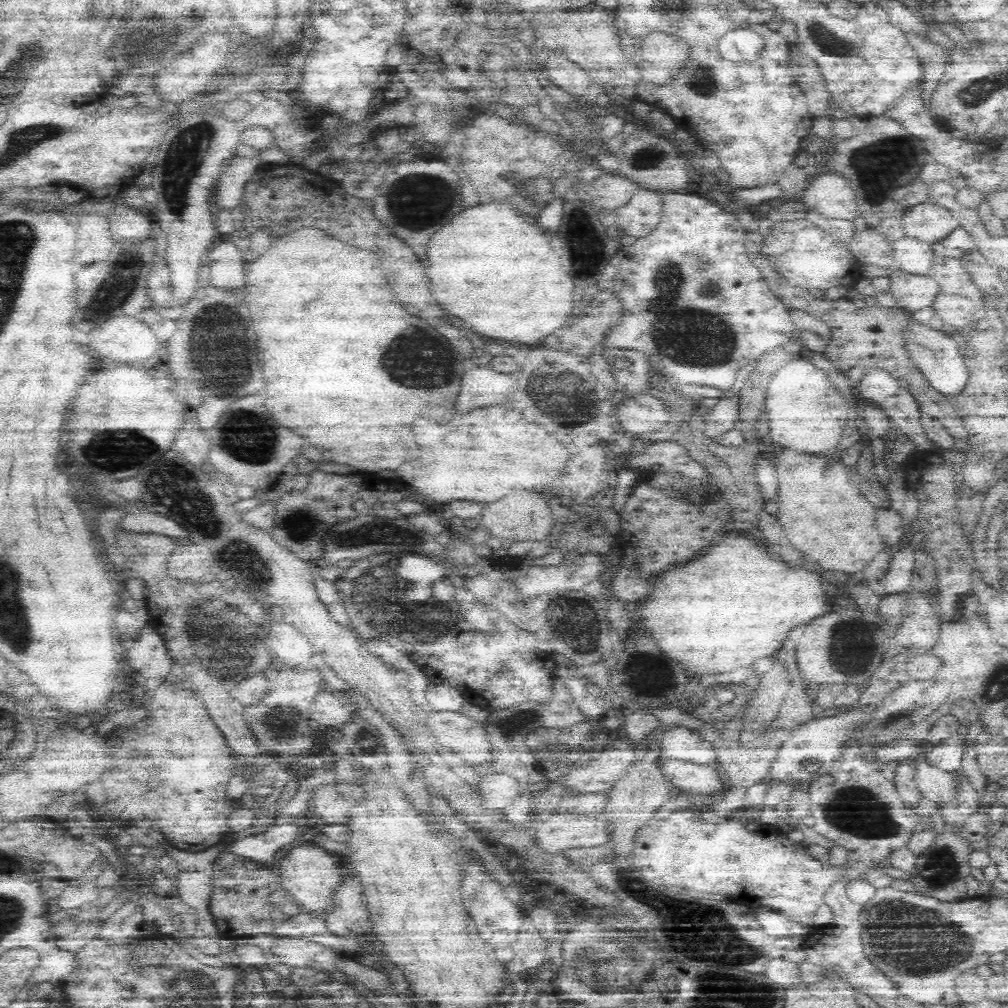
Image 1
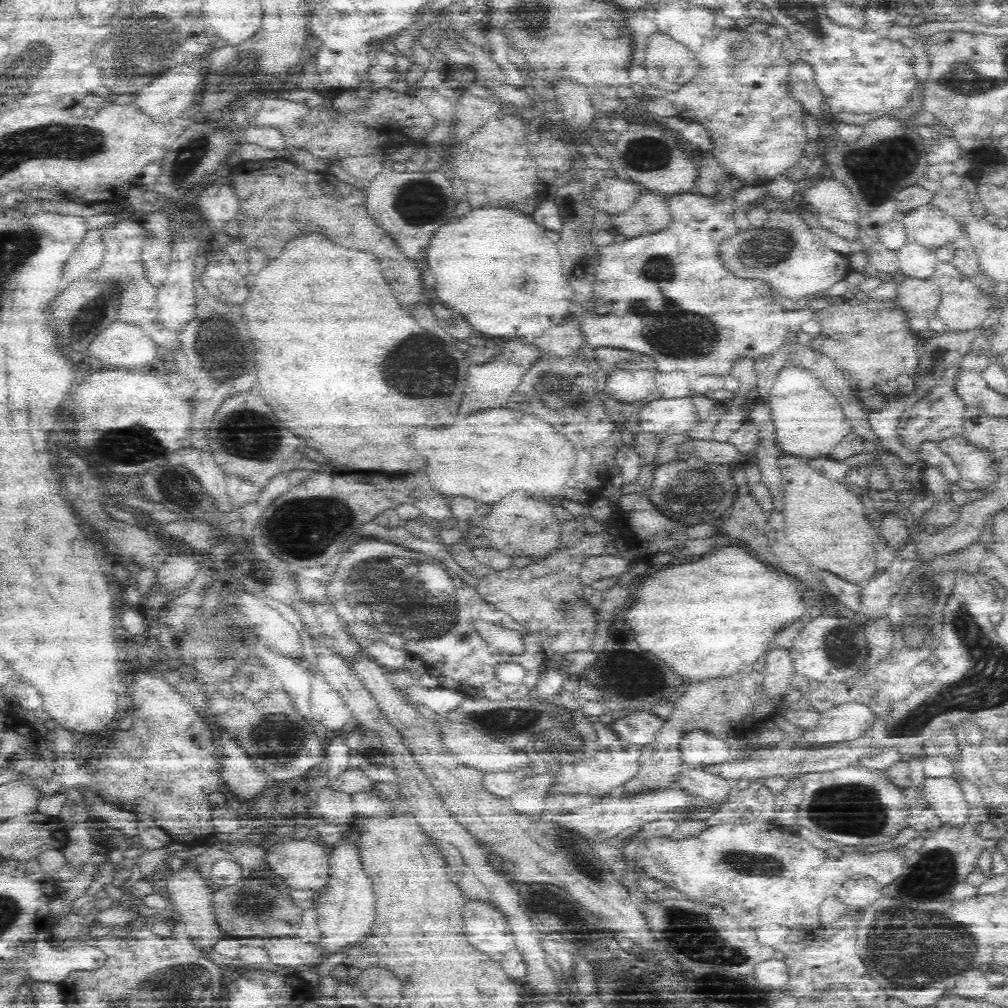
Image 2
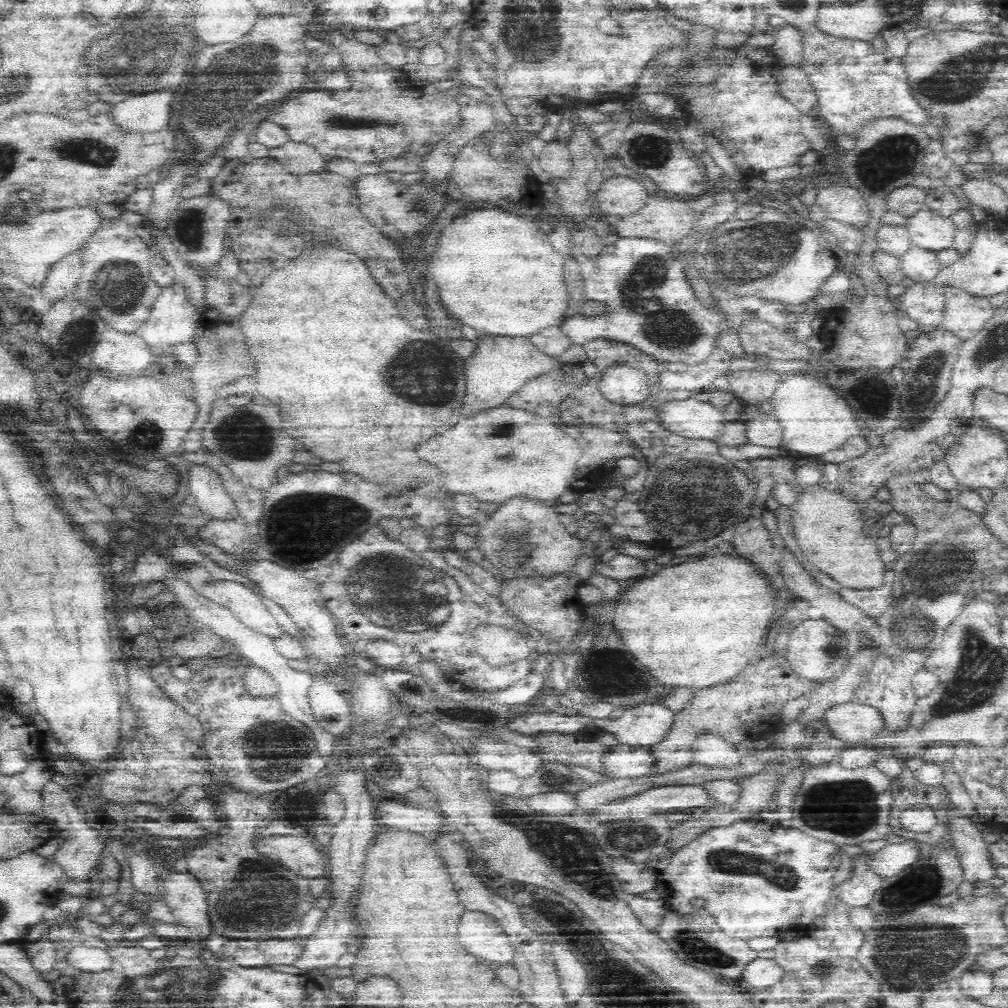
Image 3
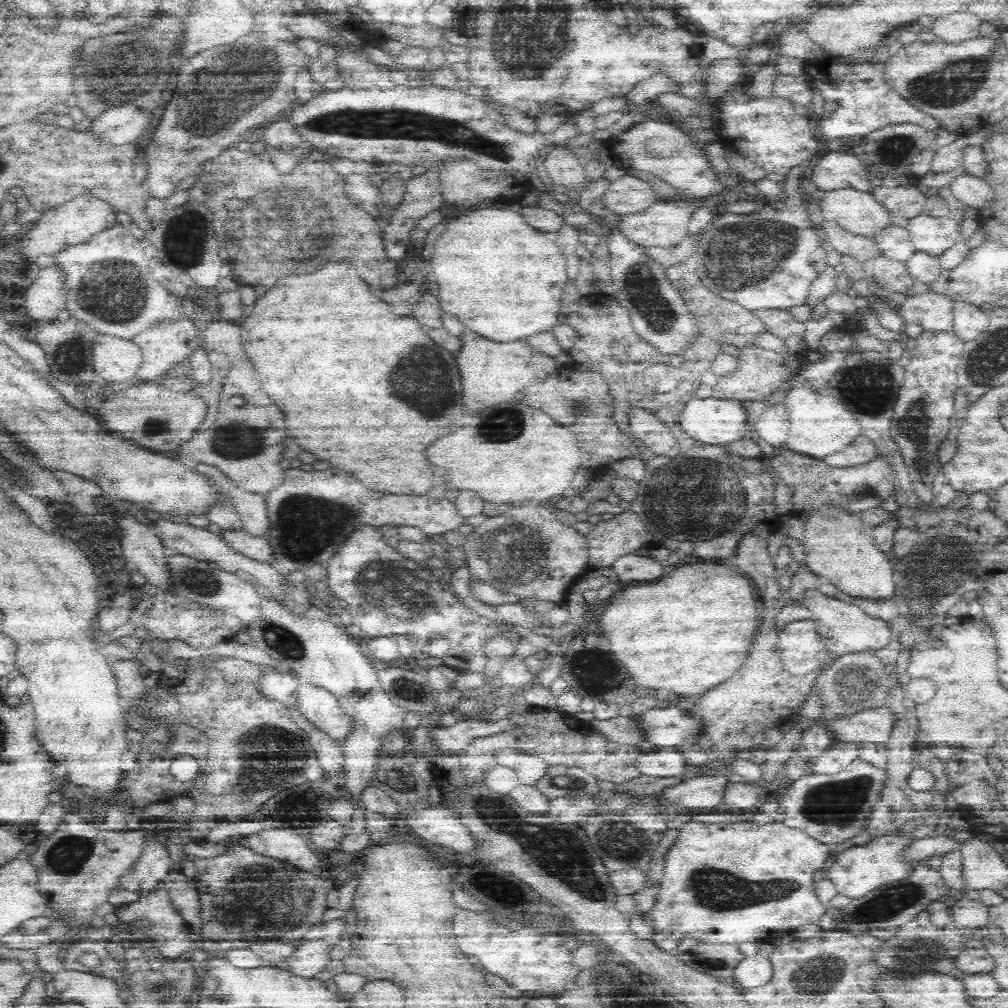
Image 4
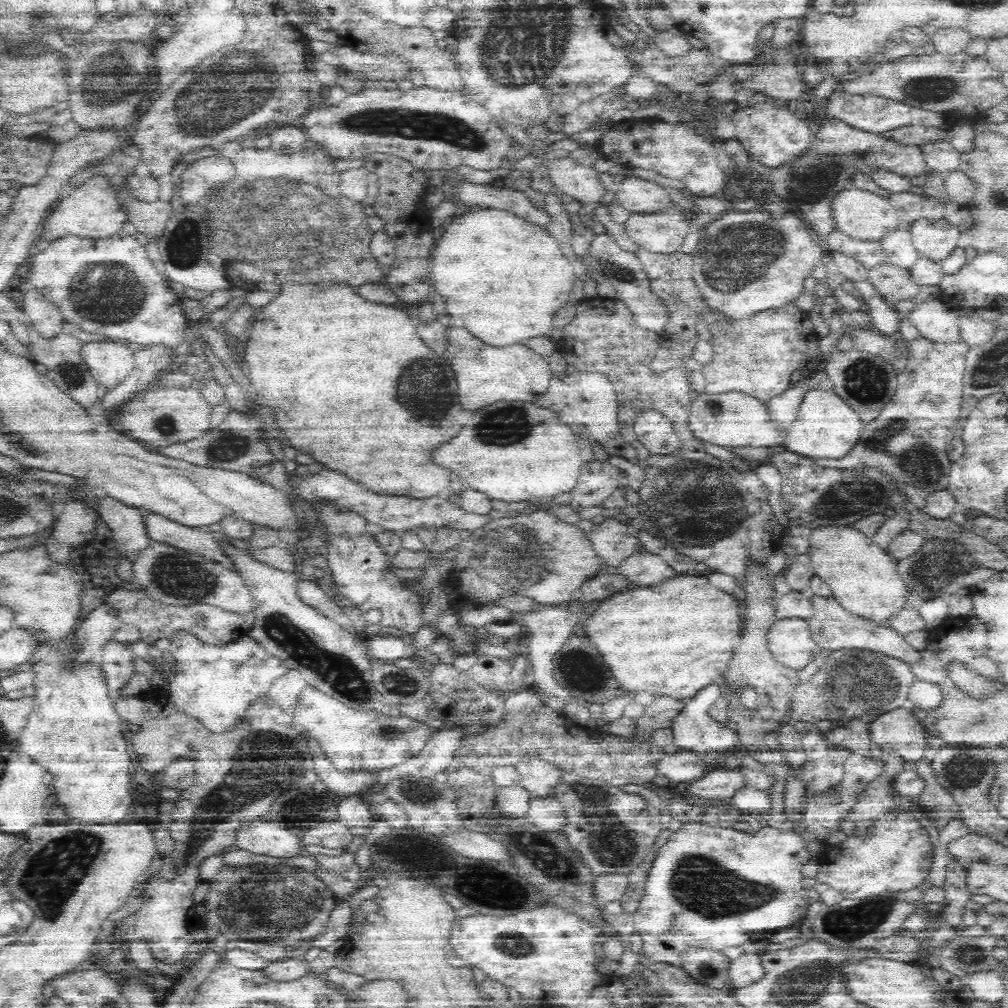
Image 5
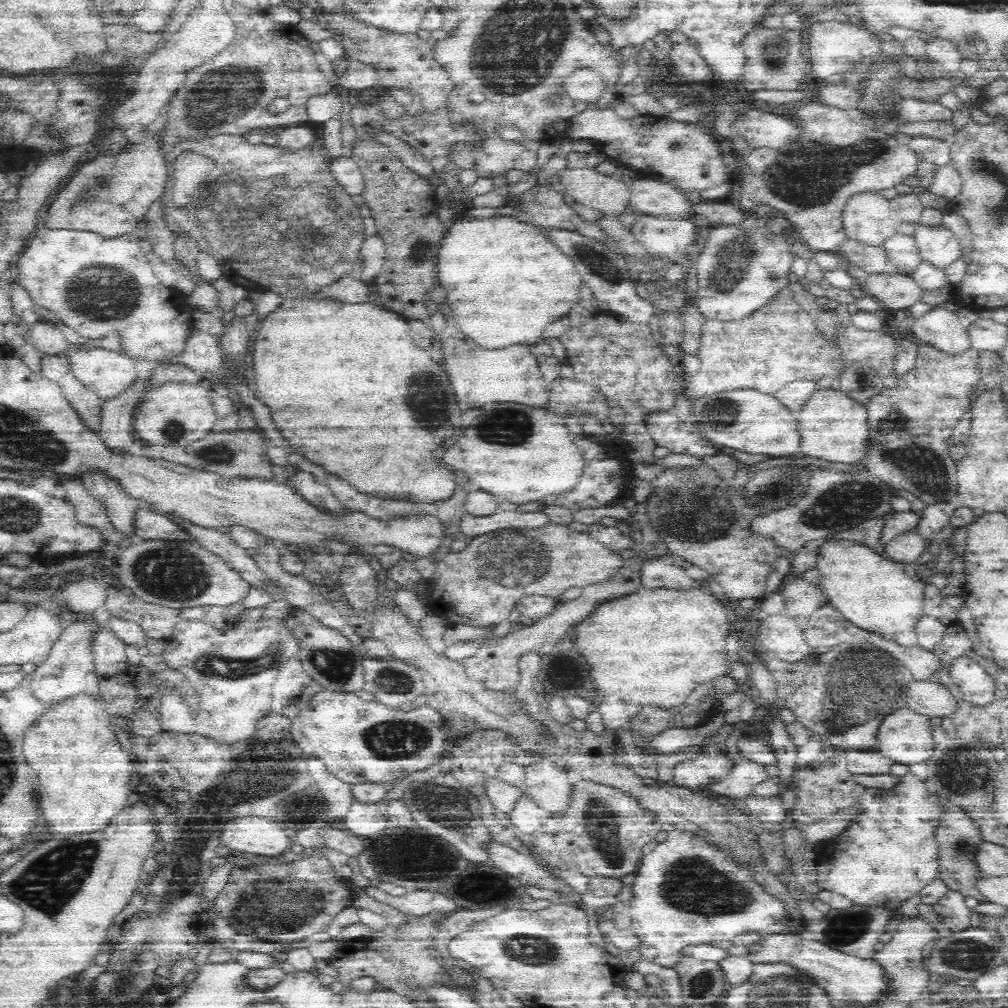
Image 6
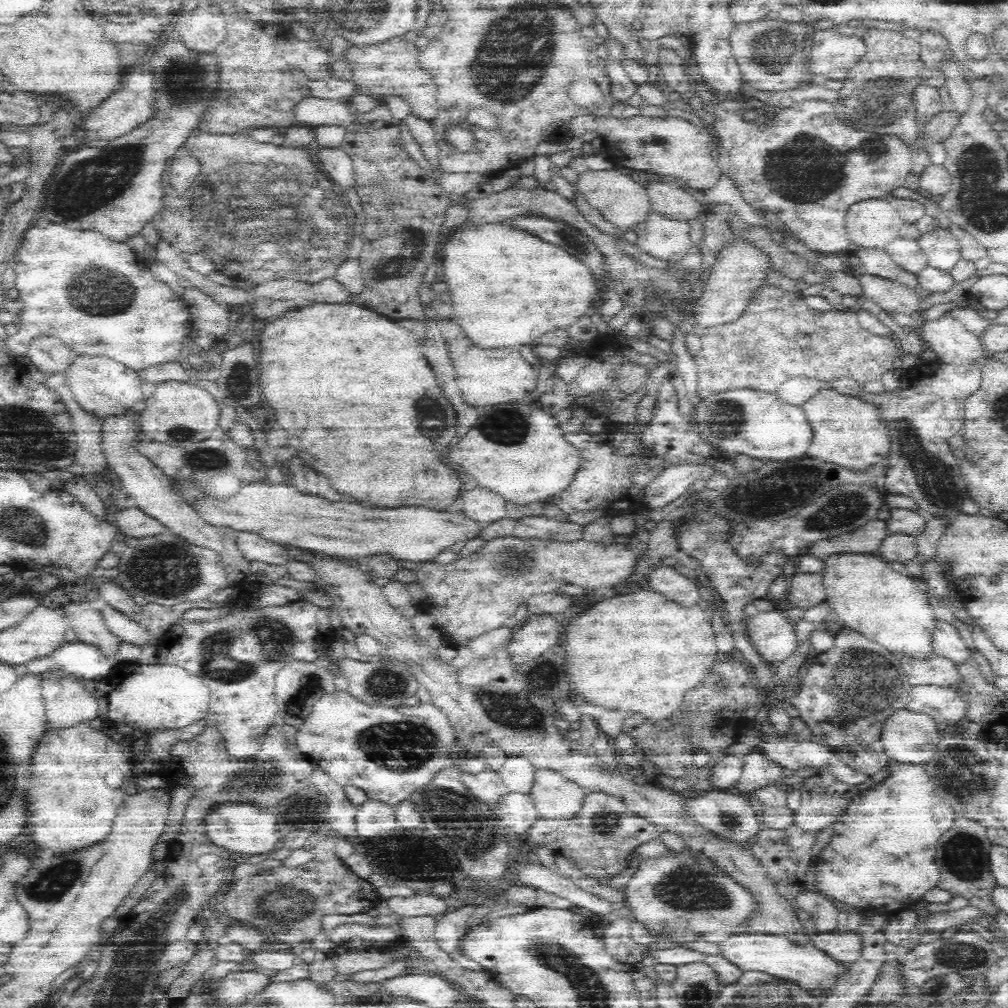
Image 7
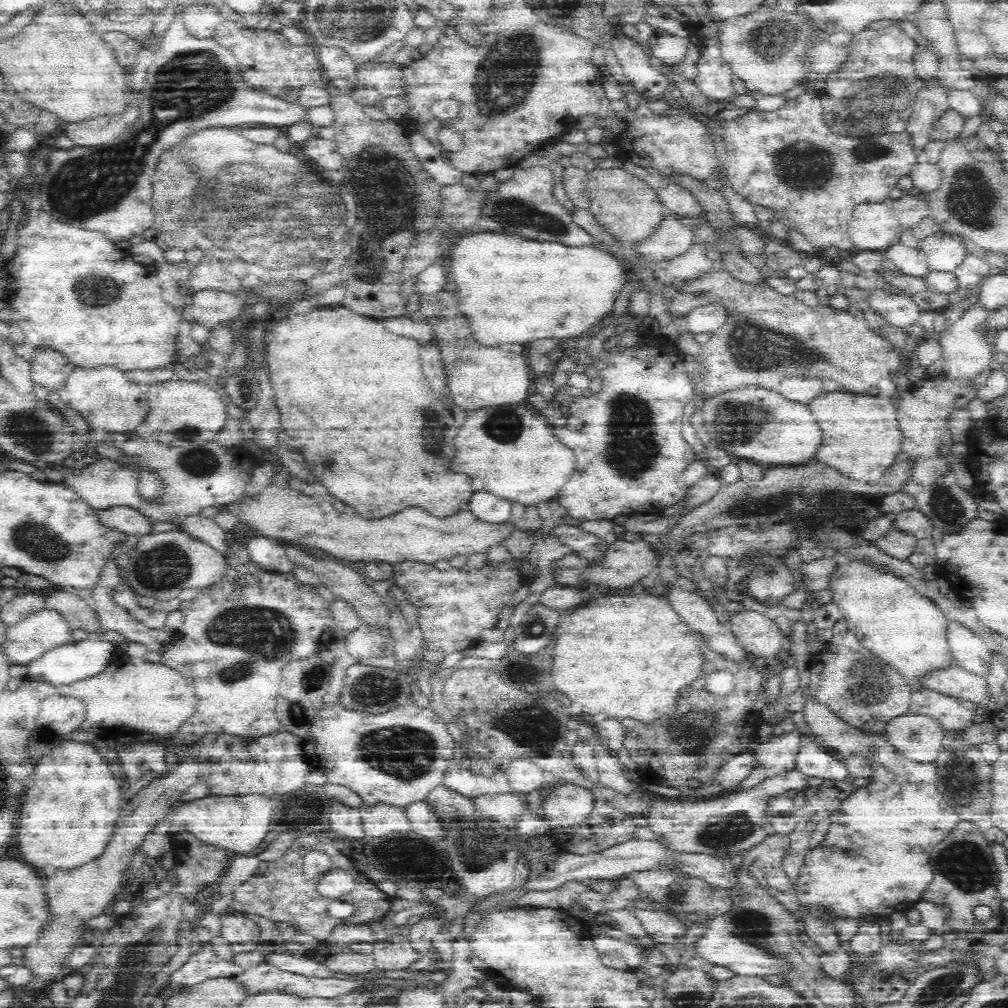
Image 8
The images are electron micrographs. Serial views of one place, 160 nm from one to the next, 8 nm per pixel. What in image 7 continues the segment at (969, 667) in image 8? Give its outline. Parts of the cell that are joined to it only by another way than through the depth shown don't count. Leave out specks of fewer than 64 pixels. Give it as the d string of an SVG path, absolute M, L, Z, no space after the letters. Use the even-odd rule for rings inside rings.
M944 621L934 622L931 647L934 655L943 656L954 664L963 663L973 656L972 651L962 641L958 629Z

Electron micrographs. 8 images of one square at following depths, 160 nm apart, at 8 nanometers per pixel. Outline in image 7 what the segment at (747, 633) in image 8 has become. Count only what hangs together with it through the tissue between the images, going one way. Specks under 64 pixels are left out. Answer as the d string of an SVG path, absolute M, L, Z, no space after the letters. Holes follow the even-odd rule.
M780 605L776 610L748 617L746 629L762 659L773 666L790 658L798 645L795 624Z

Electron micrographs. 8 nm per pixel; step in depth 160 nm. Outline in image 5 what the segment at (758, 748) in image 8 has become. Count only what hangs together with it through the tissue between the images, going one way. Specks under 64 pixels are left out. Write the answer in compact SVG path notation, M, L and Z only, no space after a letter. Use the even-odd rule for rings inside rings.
M738 769L713 770L704 773L700 778L692 781L687 794L694 794L696 798L714 800L720 802L722 798L730 802L730 799L745 785L744 777Z

